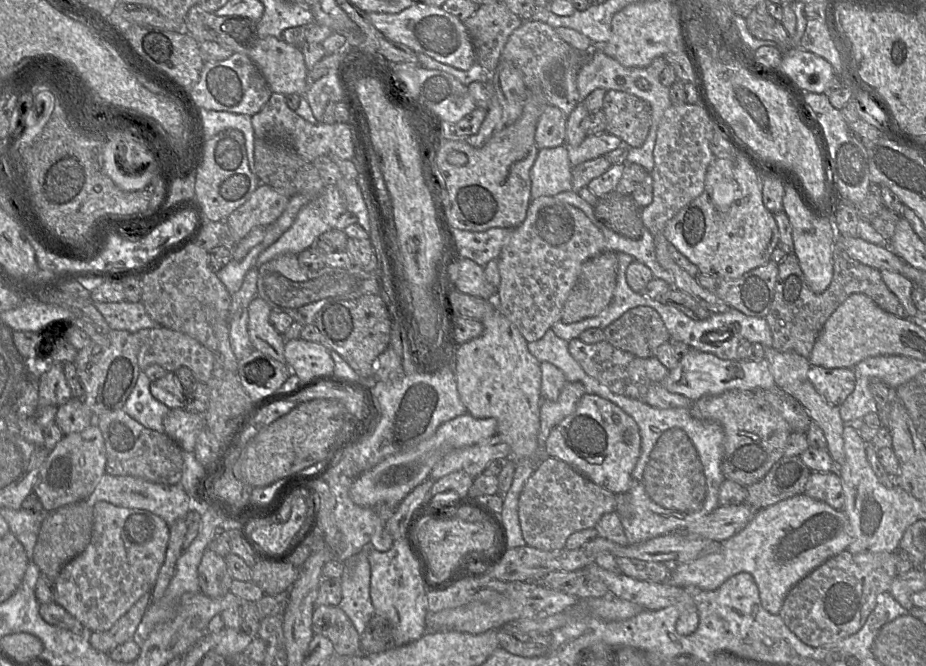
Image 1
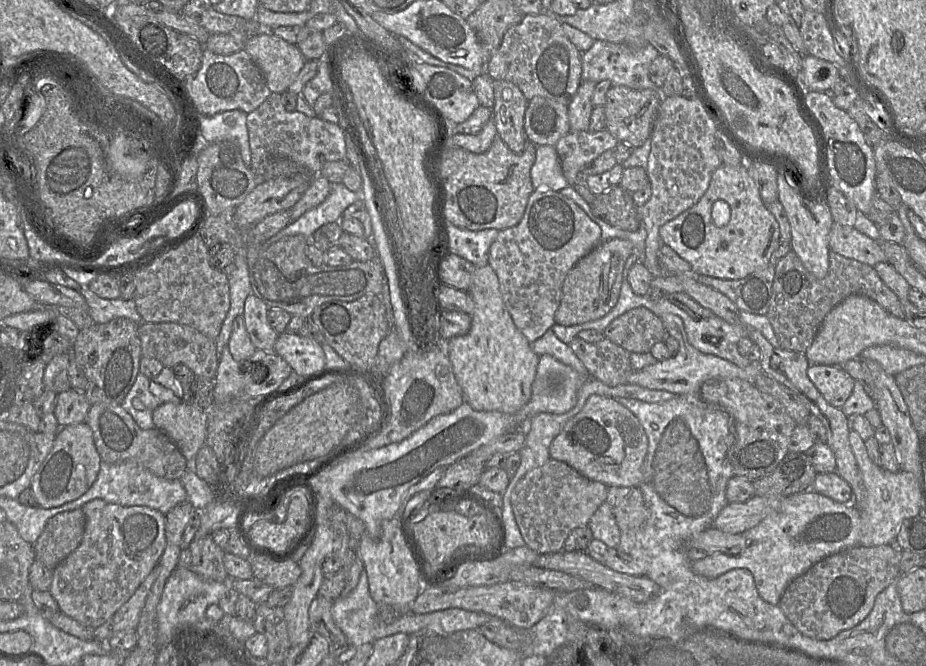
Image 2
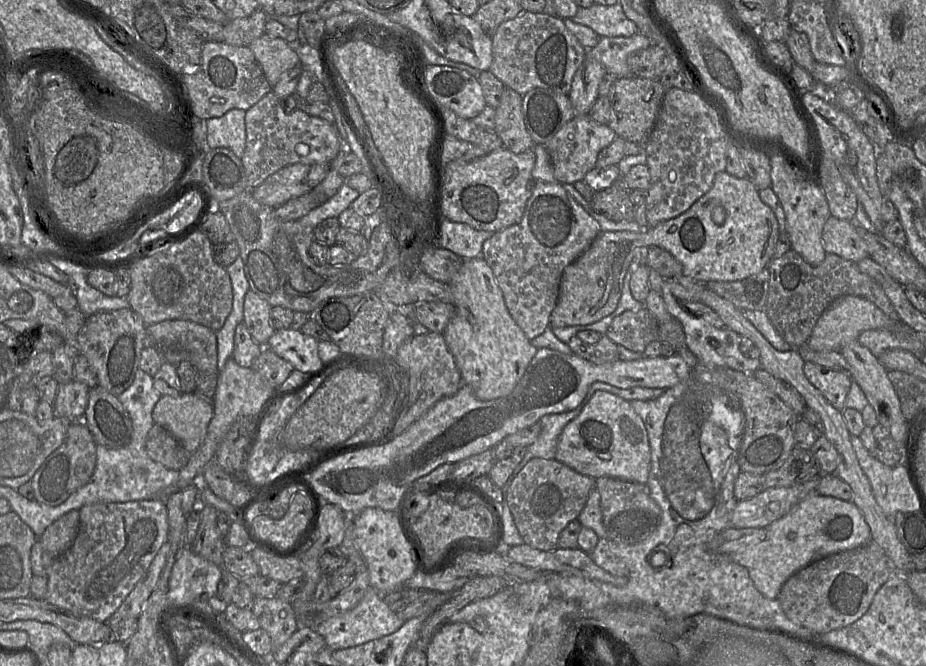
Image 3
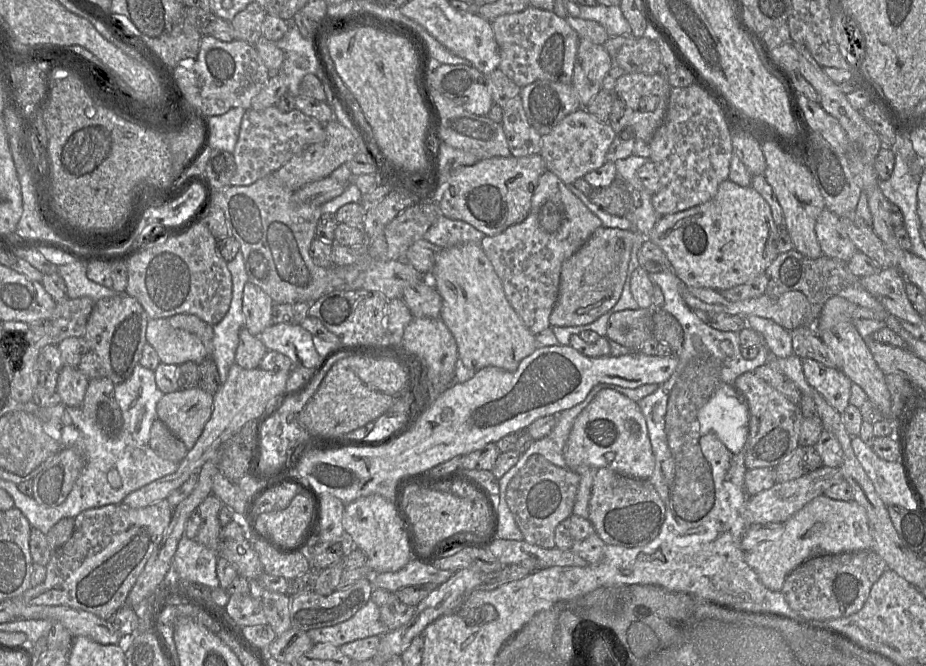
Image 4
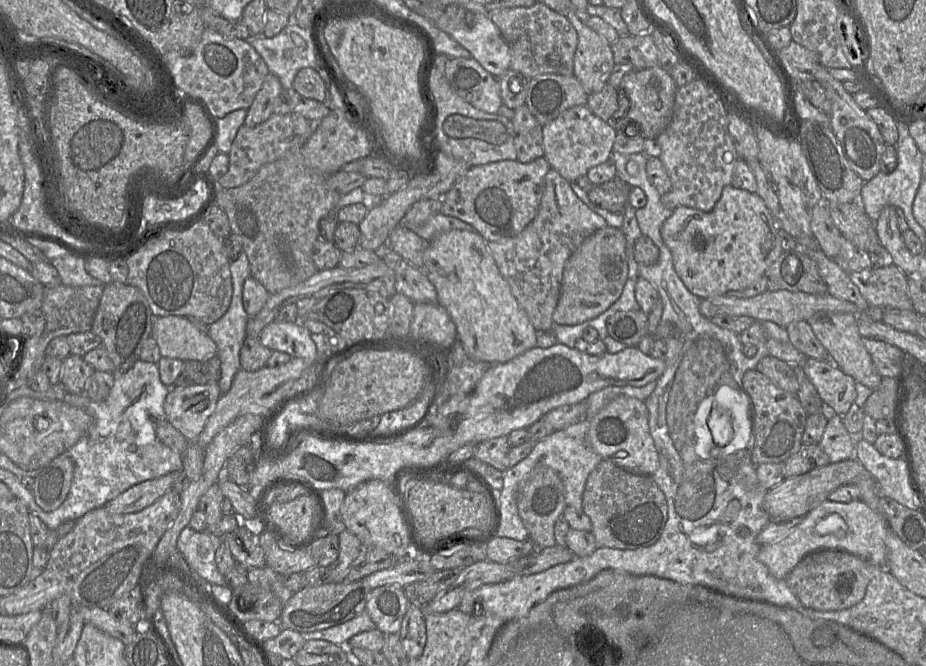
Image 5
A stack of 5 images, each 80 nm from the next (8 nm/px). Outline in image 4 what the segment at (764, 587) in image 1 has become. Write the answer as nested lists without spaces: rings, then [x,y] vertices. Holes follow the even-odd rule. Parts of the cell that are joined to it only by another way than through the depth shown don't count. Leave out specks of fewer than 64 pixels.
[[[823,494],[785,521],[780,536],[745,551],[744,558],[766,588],[781,591],[787,575],[810,558],[869,549],[873,550],[873,537],[865,508],[854,500],[834,500]]]

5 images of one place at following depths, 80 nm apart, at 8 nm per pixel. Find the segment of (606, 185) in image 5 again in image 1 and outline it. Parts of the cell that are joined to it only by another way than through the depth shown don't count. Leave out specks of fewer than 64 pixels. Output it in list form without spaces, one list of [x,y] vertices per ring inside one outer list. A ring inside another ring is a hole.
[[[615,190],[599,197],[593,207],[595,216],[607,228],[631,239],[638,239],[644,228],[640,207],[631,194],[621,194]]]

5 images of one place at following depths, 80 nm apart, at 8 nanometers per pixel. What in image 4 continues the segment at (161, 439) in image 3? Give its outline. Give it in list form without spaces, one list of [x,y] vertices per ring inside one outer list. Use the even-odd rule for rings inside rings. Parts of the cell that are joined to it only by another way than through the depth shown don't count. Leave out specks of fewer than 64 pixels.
[[[156,419],[152,424],[149,446],[161,458],[177,464],[179,464],[188,453],[184,442],[176,437],[159,419]]]

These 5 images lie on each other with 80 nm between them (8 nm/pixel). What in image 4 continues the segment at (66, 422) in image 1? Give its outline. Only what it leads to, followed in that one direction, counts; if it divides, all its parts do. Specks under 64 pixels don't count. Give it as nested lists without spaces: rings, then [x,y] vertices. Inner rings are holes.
[[[63,365],[56,389],[58,399],[69,407],[81,407],[88,383],[89,379],[78,367]]]

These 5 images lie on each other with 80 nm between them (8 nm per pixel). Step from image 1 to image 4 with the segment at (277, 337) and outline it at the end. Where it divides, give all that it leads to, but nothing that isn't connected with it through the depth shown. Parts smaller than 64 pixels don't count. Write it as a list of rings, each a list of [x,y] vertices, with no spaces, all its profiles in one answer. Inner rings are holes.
[[[251,282],[244,285],[243,314],[245,326],[254,336],[259,336],[272,323],[274,302],[261,288]]]

